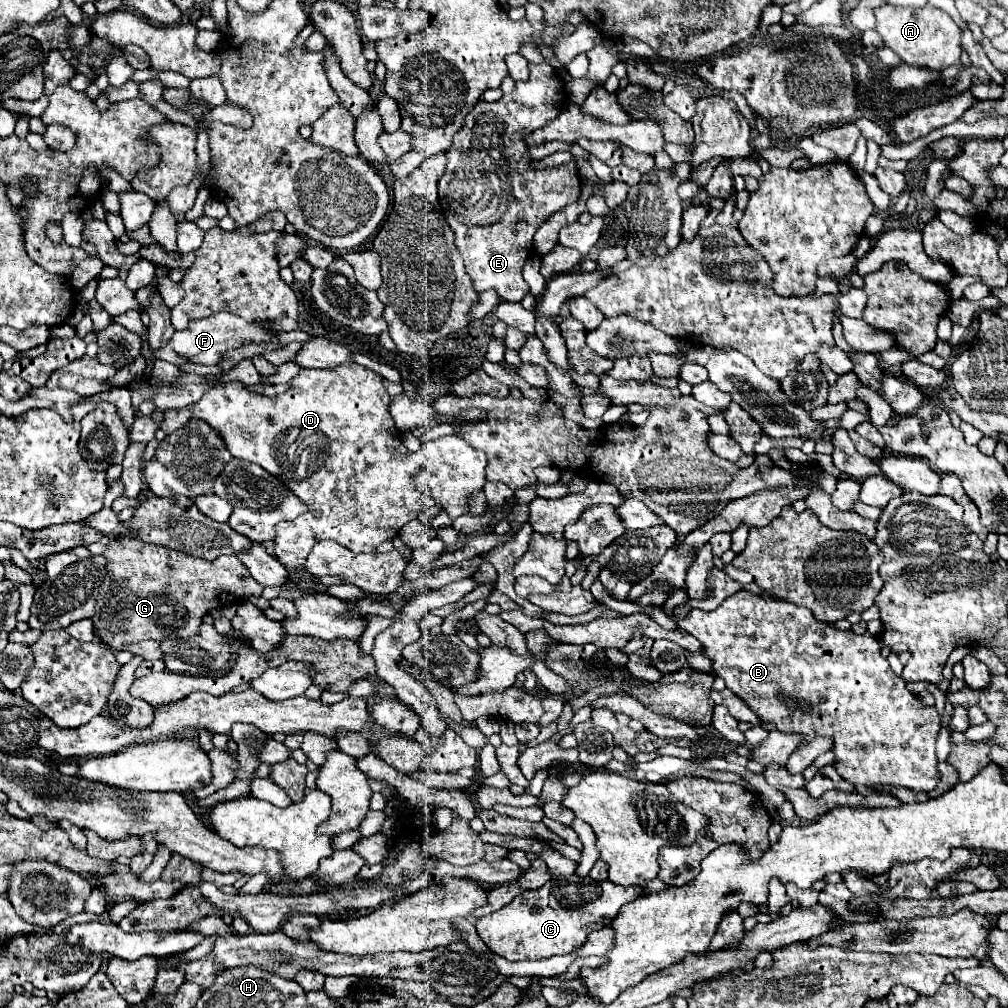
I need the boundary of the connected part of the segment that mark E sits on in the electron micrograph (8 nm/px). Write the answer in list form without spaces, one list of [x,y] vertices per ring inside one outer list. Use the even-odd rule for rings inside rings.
[[[542,61],[538,65],[530,63],[528,67],[530,67],[530,77],[526,81],[518,81],[512,93],[504,95],[494,103],[480,101],[472,107],[472,111],[466,115],[464,127],[454,135],[452,145],[446,151],[448,165],[438,183],[438,199],[442,203],[442,213],[446,215],[446,221],[454,231],[456,245],[464,259],[466,273],[474,283],[474,289],[476,291],[494,289],[504,301],[522,301],[522,297],[528,293],[528,285],[522,279],[522,267],[532,253],[534,247],[532,239],[538,227],[552,213],[560,211],[564,205],[574,203],[580,195],[580,175],[572,161],[542,171],[528,169],[530,157],[526,153],[528,147],[522,141],[522,137],[532,129],[540,127],[536,111],[542,111],[542,127],[544,127],[550,119],[554,119],[562,111],[566,97],[564,83],[558,79],[556,71],[548,61]]]

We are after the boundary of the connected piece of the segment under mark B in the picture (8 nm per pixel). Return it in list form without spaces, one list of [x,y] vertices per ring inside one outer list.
[[[738,591],[734,595],[730,595],[716,611],[700,611],[694,609],[688,617],[678,619],[680,629],[688,631],[690,635],[694,635],[700,643],[702,643],[702,653],[710,659],[712,663],[712,671],[714,675],[722,677],[726,681],[726,687],[730,691],[734,691],[734,695],[738,695],[764,723],[772,723],[778,731],[782,733],[794,733],[794,735],[802,735],[802,743],[808,743],[816,737],[830,737],[832,739],[832,753],[834,753],[834,767],[838,771],[838,775],[846,781],[850,781],[852,785],[896,785],[896,787],[906,787],[912,791],[932,791],[938,783],[938,769],[936,769],[936,751],[934,751],[934,743],[936,743],[936,735],[938,735],[938,713],[934,707],[926,707],[918,697],[914,697],[908,689],[904,679],[896,677],[888,665],[888,661],[880,655],[880,643],[876,637],[872,637],[870,633],[864,635],[854,635],[852,631],[840,631],[834,625],[828,623],[820,623],[812,617],[812,611],[808,611],[806,607],[798,607],[786,601],[774,601],[774,599],[764,599],[760,595],[748,593],[748,591]]]

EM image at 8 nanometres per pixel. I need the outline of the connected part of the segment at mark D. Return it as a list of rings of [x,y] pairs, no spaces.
[[[344,363],[340,367],[334,367],[334,369],[302,369],[300,375],[296,379],[290,381],[290,389],[284,393],[284,395],[278,395],[278,397],[266,397],[266,395],[260,395],[260,393],[250,393],[246,389],[244,383],[226,383],[226,387],[214,387],[212,391],[208,391],[198,403],[186,407],[186,409],[170,409],[164,413],[164,421],[162,421],[162,431],[166,435],[170,435],[172,431],[176,431],[180,425],[184,425],[188,419],[204,419],[208,421],[214,429],[220,431],[228,451],[238,457],[238,459],[246,459],[250,463],[258,463],[260,467],[264,467],[268,473],[280,477],[310,509],[308,513],[300,515],[298,519],[294,521],[286,521],[286,523],[278,523],[276,525],[276,557],[278,561],[290,571],[290,579],[302,587],[302,589],[308,589],[312,583],[304,583],[300,581],[292,571],[296,567],[302,567],[306,563],[306,557],[308,553],[312,551],[312,547],[322,541],[322,539],[332,539],[344,547],[348,547],[350,551],[354,553],[372,553],[376,551],[376,547],[386,541],[386,539],[394,539],[398,535],[398,531],[412,519],[416,519],[419,513],[424,509],[423,501],[436,501],[440,507],[444,507],[452,517],[458,517],[462,513],[468,511],[468,499],[472,497],[472,493],[476,489],[482,489],[486,477],[484,477],[484,465],[486,465],[486,455],[474,447],[470,447],[468,443],[464,443],[462,437],[458,435],[446,435],[446,437],[438,437],[434,441],[428,441],[424,443],[416,453],[410,453],[404,445],[402,445],[401,437],[398,435],[398,429],[394,427],[394,419],[390,415],[390,395],[386,391],[386,387],[382,385],[384,377],[372,369],[366,369],[362,365],[356,365],[356,363]]]

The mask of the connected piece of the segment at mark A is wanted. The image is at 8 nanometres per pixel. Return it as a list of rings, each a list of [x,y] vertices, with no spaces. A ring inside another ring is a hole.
[[[924,5],[924,7],[878,7],[874,9],[876,15],[876,31],[880,33],[884,45],[888,45],[904,63],[926,67],[930,71],[942,71],[950,65],[958,67],[958,83],[954,85],[958,93],[968,91],[974,85],[974,79],[982,83],[990,83],[990,75],[976,65],[964,67],[960,61],[960,29],[954,19],[940,11],[938,7]]]

